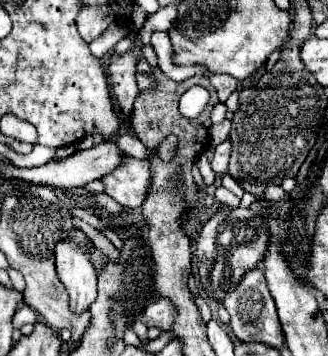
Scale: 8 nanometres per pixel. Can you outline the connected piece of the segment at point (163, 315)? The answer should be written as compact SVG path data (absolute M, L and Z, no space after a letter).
M158 298L148 306L144 306L144 310L140 310L138 320L142 320L148 328L160 328L162 332L168 332L174 322L174 316L176 316L176 310L172 302L168 302L166 298Z

